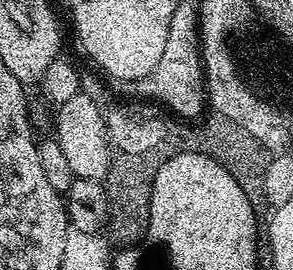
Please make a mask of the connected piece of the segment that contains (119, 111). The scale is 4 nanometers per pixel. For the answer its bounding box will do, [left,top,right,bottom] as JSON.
[102,99,270,246]

